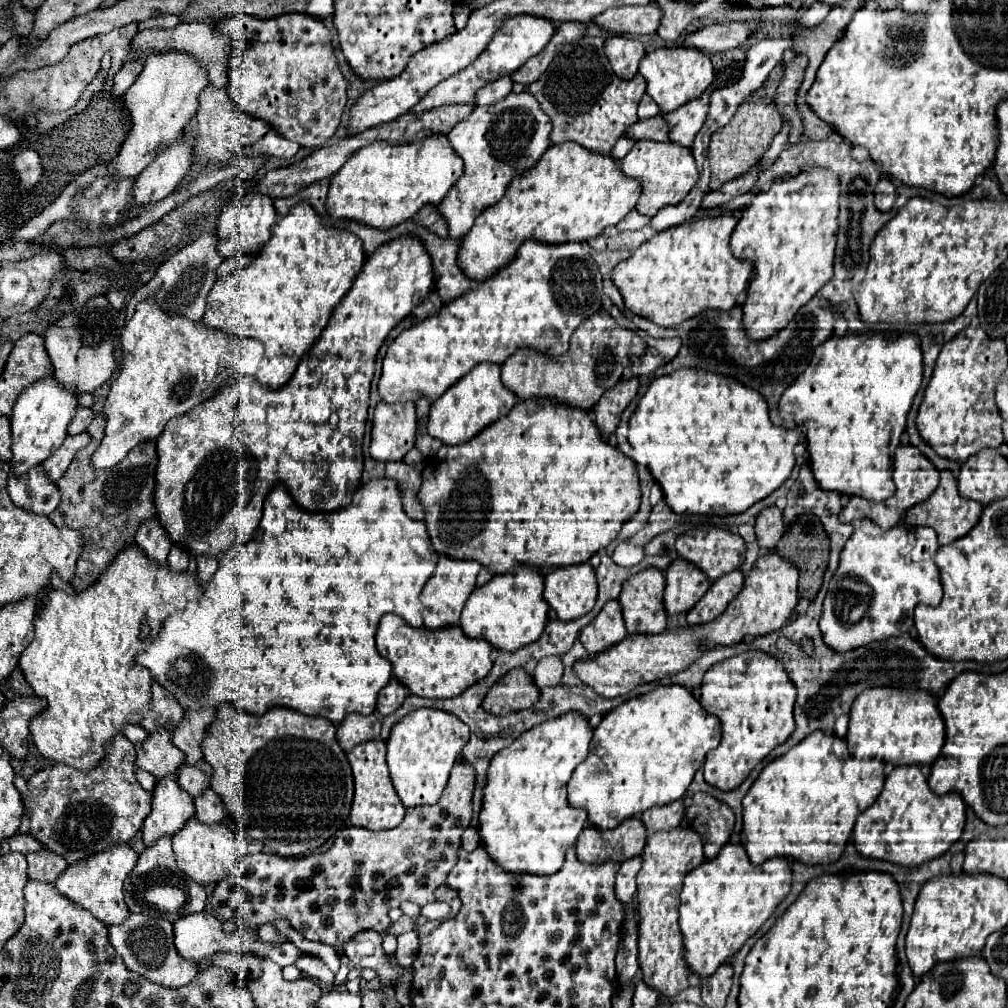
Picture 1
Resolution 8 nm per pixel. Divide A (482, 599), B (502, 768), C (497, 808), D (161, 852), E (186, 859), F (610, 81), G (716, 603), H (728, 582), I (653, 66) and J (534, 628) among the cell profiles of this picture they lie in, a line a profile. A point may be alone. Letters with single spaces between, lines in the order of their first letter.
A J
B C
D
E
F
G H
I

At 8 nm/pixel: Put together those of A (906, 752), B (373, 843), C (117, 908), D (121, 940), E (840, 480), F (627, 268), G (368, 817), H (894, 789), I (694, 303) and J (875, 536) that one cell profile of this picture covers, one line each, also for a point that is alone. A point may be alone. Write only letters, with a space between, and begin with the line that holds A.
A
B
C
D
E
F I
G
H
J

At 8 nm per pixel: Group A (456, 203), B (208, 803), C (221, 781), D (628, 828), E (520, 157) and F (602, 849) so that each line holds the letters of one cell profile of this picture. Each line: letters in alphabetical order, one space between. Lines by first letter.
A E
B
C
D F

